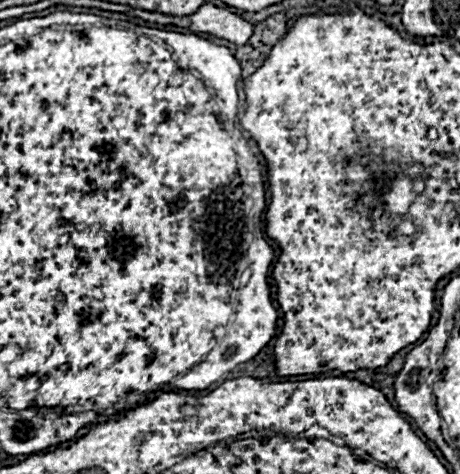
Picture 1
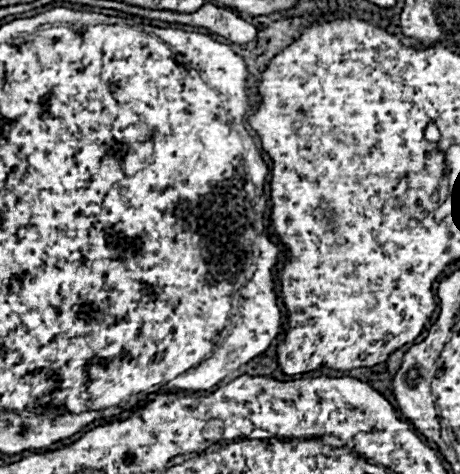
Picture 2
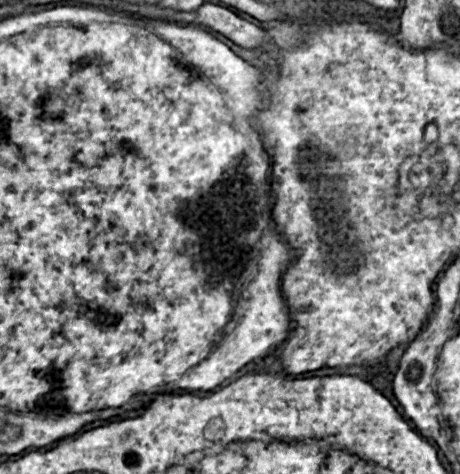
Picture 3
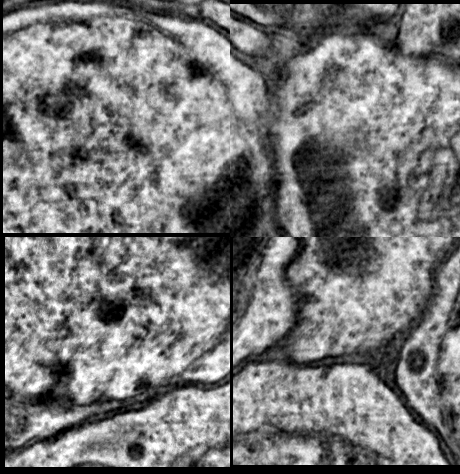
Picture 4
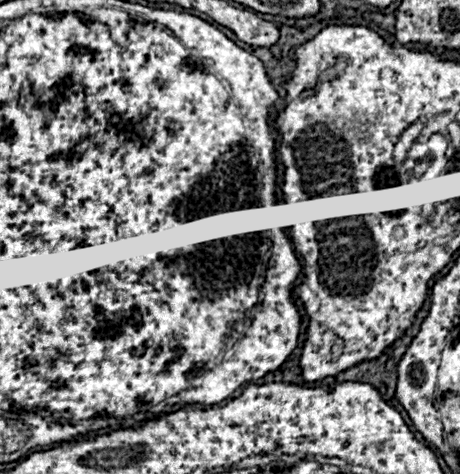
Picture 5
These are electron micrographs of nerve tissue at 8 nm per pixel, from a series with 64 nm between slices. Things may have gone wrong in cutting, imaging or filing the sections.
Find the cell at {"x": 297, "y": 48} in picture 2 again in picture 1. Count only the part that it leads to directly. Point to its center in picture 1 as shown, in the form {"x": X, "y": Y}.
{"x": 343, "y": 91}

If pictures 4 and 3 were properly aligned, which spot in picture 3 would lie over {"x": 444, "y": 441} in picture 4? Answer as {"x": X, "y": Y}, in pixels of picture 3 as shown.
{"x": 442, "y": 451}

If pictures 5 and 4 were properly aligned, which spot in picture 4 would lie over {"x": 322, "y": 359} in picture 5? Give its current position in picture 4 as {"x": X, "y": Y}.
{"x": 321, "y": 337}

